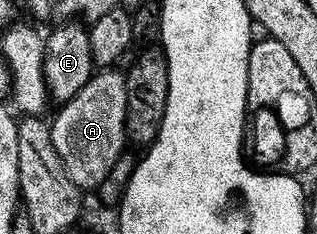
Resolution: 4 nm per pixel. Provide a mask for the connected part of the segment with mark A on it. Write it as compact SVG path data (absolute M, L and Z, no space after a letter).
M109 67L104 71L94 72L92 79L71 99L66 105L60 106L54 115L53 121L49 125L49 134L51 143L67 171L67 175L77 184L82 191L96 190L98 185L107 179L111 167L123 156L124 145L127 145L127 134L125 120L128 111L128 89L125 82L126 74L118 71L116 68Z

